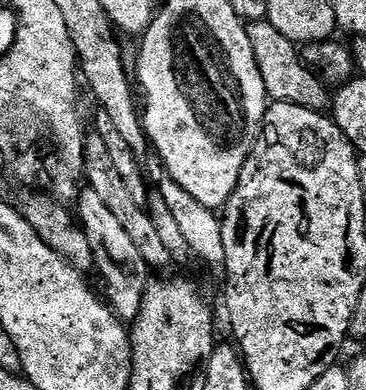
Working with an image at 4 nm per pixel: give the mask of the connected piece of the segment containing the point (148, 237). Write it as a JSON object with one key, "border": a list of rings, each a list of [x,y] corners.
{"border":[[[93,130],[85,138],[85,175],[88,187],[111,209],[111,214],[119,218],[123,230],[127,230],[135,242],[139,254],[143,254],[143,262],[149,264],[150,269],[170,267],[171,261],[169,251],[163,246],[162,239],[155,228],[150,213],[146,205],[135,202],[135,197],[130,193],[129,188],[123,182],[122,176],[118,173],[115,161],[111,159],[111,154],[107,154],[107,142],[103,142],[100,132]]]}

